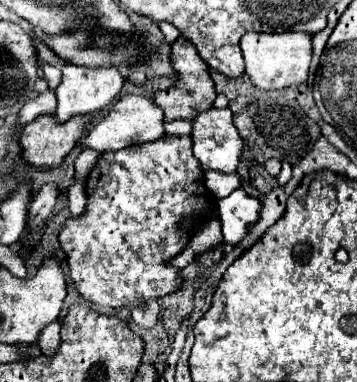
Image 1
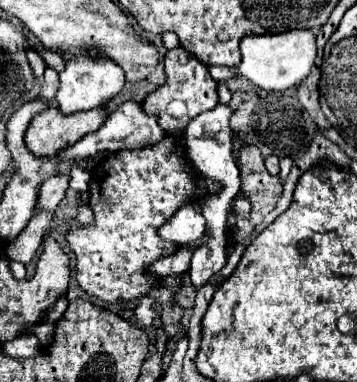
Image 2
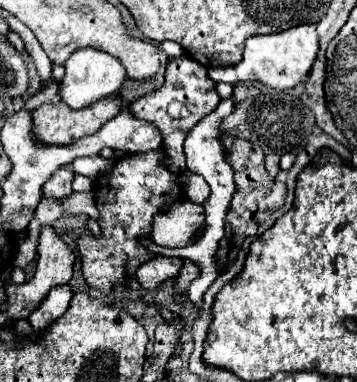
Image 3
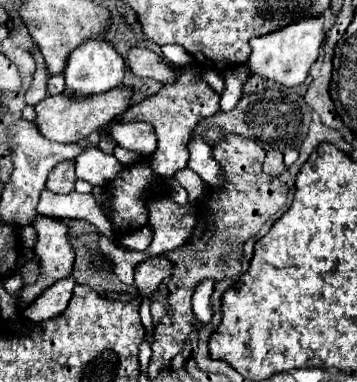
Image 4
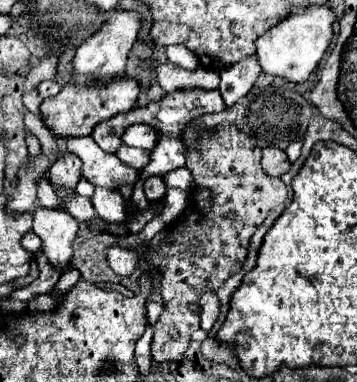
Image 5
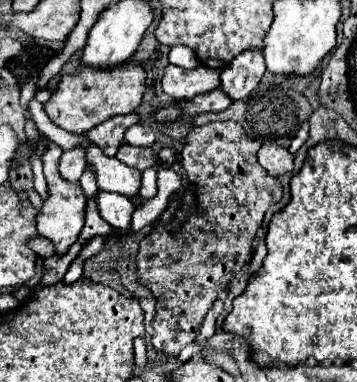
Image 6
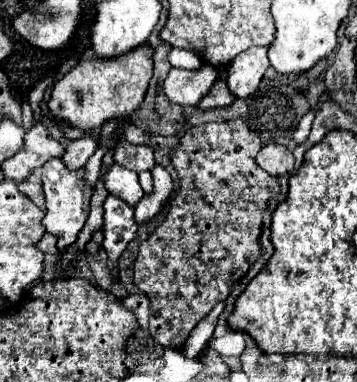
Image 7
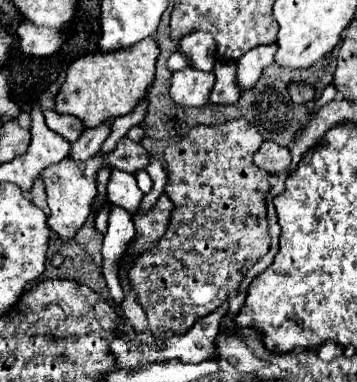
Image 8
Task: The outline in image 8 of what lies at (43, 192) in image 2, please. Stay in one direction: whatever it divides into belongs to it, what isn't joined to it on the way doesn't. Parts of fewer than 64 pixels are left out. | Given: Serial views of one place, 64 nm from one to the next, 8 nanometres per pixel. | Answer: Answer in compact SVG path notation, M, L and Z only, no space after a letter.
M100 124L96 128L84 130L82 136L72 144L72 148L70 148L72 154L68 154L68 156L72 156L72 160L76 160L76 162L84 162L84 160L92 158L100 150L100 146L108 138L108 134L110 134L108 124Z

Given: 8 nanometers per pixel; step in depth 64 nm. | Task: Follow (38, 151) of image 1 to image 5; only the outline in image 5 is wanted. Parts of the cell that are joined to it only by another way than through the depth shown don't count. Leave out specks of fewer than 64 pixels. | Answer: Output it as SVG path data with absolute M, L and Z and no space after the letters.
M126 76L116 80L116 84L108 84L108 88L76 88L76 84L66 84L56 96L46 98L40 104L42 122L52 132L54 138L90 136L96 124L100 124L120 112L130 112L130 108L136 106L138 92L140 92L140 84Z

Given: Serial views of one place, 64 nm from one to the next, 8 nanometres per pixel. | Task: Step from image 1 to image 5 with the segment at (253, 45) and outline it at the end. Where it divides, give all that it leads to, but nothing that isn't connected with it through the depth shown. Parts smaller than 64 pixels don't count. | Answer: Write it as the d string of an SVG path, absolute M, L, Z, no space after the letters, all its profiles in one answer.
M328 4L292 10L284 22L276 24L256 40L256 58L262 72L284 78L294 84L308 80L308 76L318 66L332 40L332 22L334 22L334 12Z

